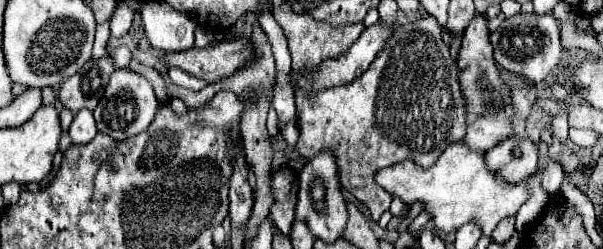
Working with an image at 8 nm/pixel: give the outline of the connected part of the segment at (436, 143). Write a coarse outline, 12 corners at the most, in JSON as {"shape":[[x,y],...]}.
{"shape":[[432,16],[400,24],[354,82],[296,92],[296,152],[332,152],[376,222],[374,184],[466,134]]}

